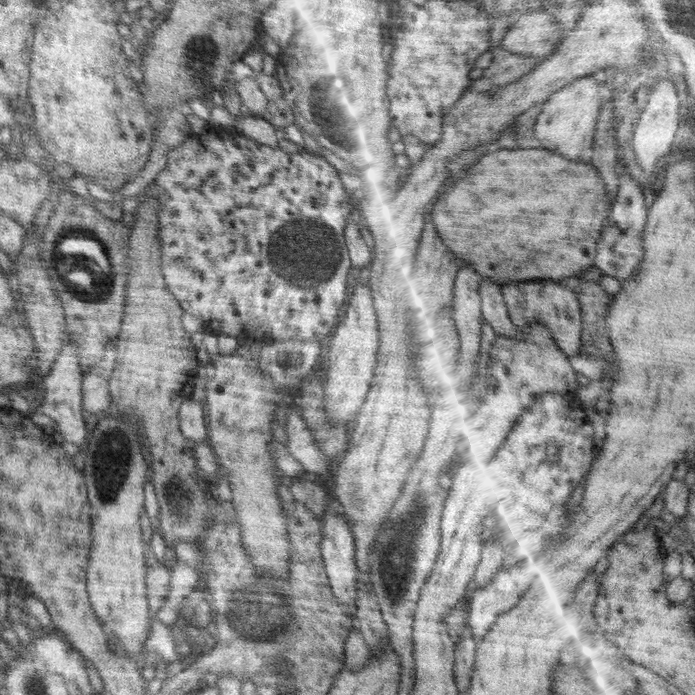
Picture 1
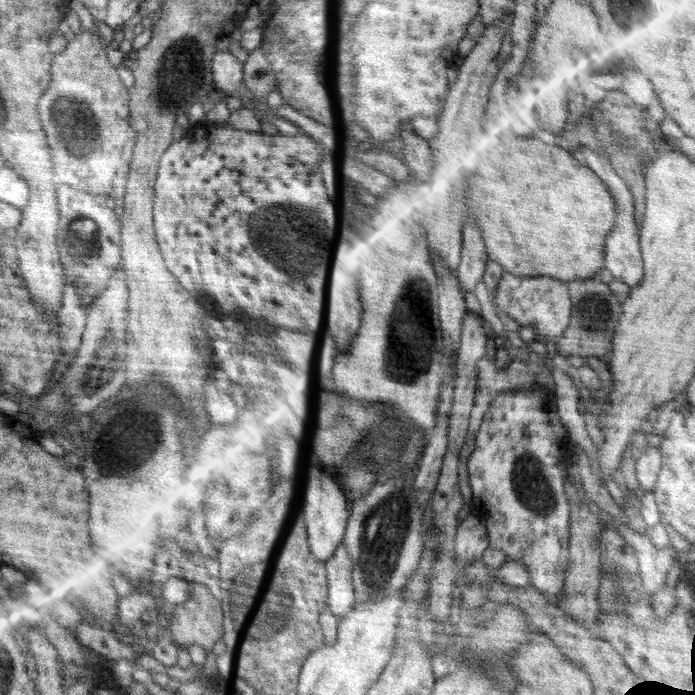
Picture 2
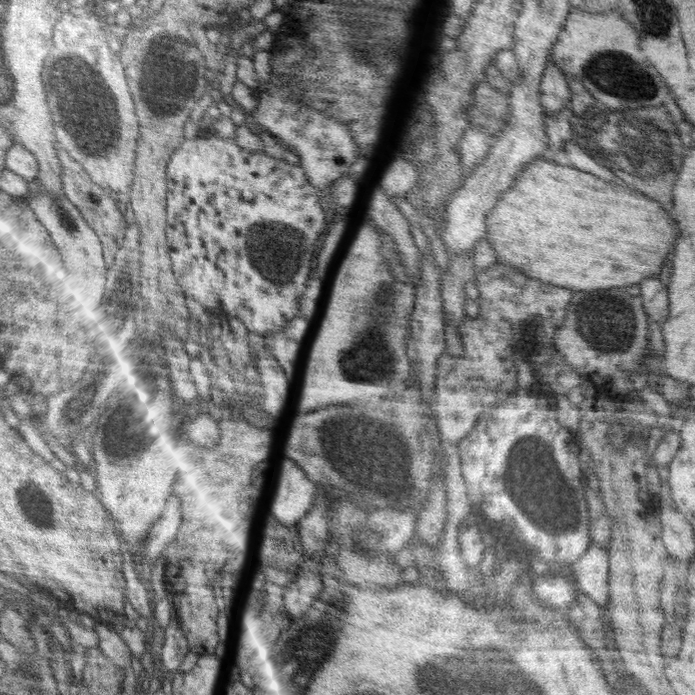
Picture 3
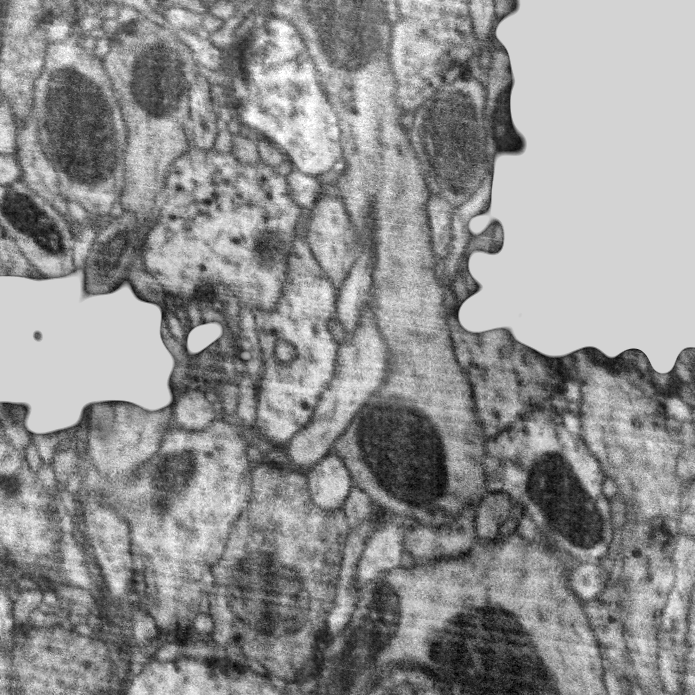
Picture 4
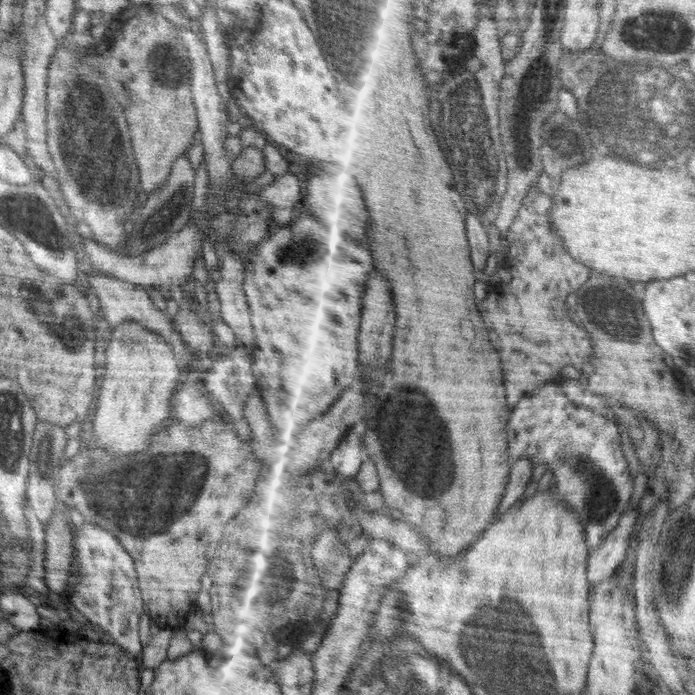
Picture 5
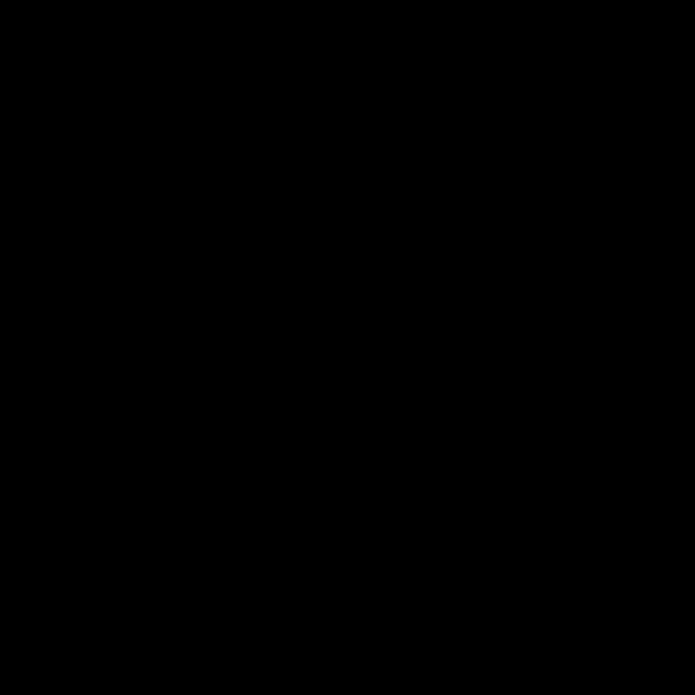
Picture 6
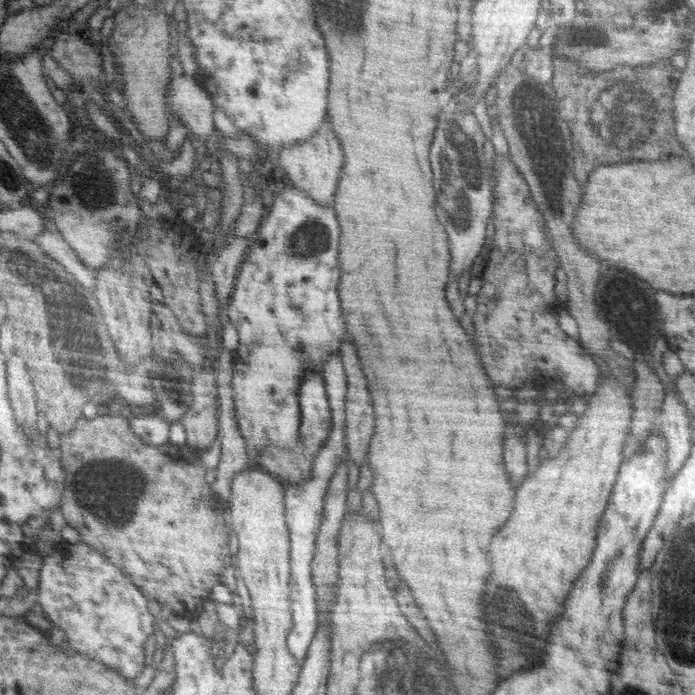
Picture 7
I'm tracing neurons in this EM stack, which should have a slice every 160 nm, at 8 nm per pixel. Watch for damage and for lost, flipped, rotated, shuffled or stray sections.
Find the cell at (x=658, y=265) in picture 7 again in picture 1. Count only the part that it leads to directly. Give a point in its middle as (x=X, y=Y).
(x=518, y=215)

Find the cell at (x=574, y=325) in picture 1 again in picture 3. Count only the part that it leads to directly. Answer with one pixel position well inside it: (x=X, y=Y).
(x=480, y=379)

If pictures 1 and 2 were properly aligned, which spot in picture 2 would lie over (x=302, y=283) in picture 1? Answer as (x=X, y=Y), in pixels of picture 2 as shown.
(x=299, y=269)

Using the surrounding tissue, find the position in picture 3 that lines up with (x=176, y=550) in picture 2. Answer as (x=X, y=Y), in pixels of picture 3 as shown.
(x=175, y=567)

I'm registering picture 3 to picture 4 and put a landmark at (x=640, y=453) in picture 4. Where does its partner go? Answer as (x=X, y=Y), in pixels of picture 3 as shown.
(x=626, y=426)

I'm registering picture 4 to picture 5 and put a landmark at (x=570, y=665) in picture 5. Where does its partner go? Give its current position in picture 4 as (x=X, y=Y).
(x=574, y=668)

